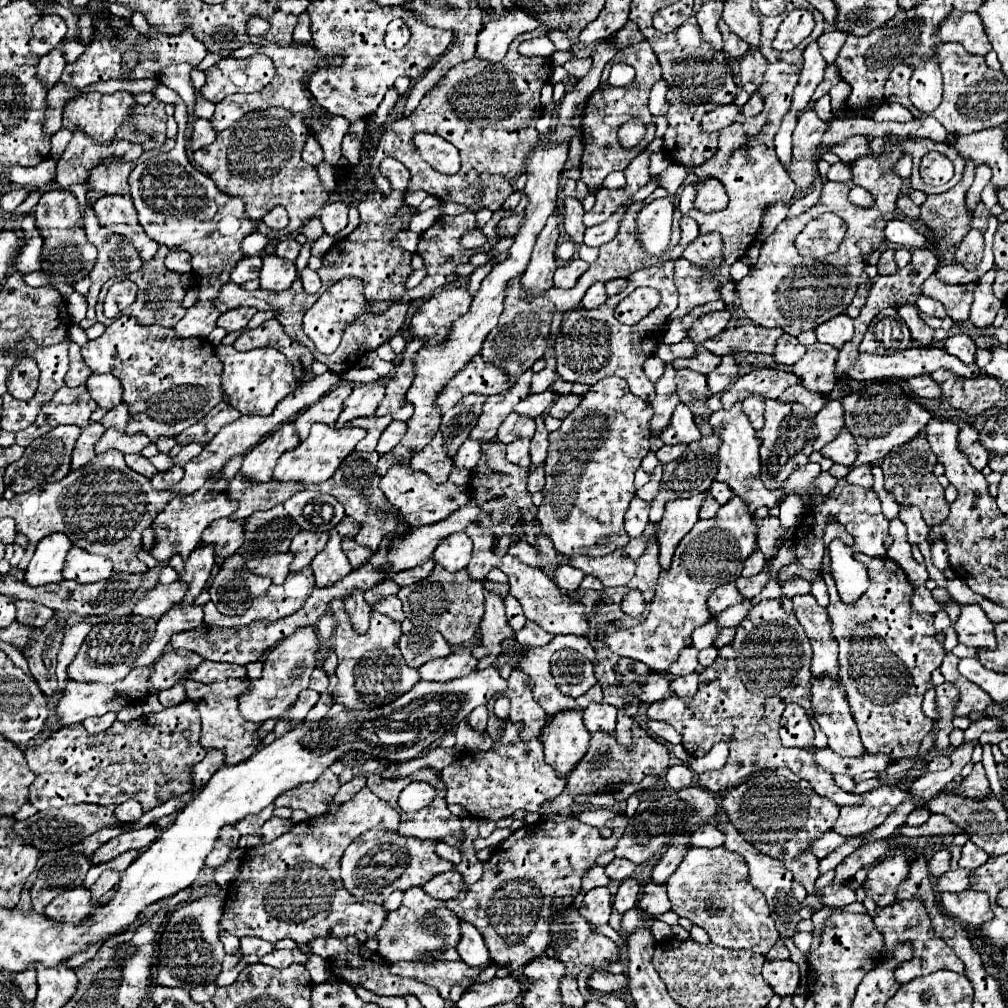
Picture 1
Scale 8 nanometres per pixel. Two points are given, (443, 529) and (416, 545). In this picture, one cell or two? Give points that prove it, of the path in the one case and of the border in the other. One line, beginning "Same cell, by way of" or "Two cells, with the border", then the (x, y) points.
Same cell, by way of (429, 538)

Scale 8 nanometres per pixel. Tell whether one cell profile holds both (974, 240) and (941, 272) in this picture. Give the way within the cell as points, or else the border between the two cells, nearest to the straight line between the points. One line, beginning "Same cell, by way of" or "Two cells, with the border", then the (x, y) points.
Two cells, with the border (953, 261), (967, 269), (977, 268), (977, 265), (980, 265), (980, 262), (983, 260), (984, 250)

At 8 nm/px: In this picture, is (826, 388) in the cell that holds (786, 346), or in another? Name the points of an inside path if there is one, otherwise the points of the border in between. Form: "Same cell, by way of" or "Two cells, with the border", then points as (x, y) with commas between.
Two cells, with the border (788, 368), (792, 367), (794, 364), (796, 364), (796, 362), (798, 362), (798, 360), (801, 360), (804, 357), (807, 347)

